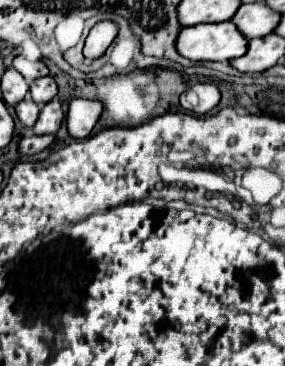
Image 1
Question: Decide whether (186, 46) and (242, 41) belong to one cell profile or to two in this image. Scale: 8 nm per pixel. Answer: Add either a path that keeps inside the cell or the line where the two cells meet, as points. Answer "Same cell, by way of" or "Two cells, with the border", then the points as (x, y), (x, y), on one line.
Same cell, by way of (214, 31)

